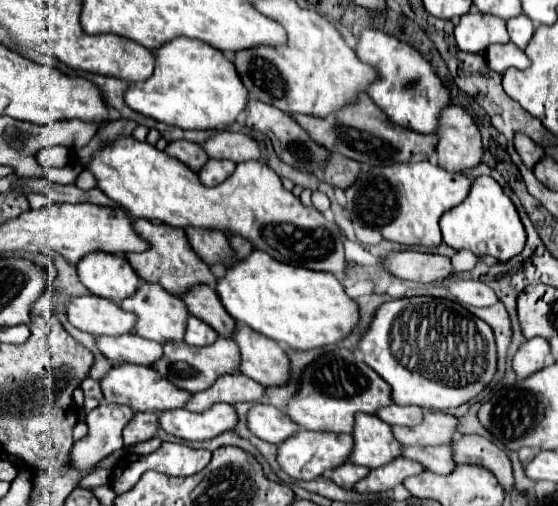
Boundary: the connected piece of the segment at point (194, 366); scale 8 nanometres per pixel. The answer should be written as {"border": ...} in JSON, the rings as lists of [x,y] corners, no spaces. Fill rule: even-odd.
{"border":[[[218,337],[212,345],[208,347],[192,347],[182,343],[164,343],[164,353],[158,361],[154,361],[150,367],[158,371],[162,377],[172,381],[176,387],[186,389],[190,393],[202,391],[204,387],[210,387],[216,377],[224,373],[236,373],[238,371],[238,347],[232,339]]]}

